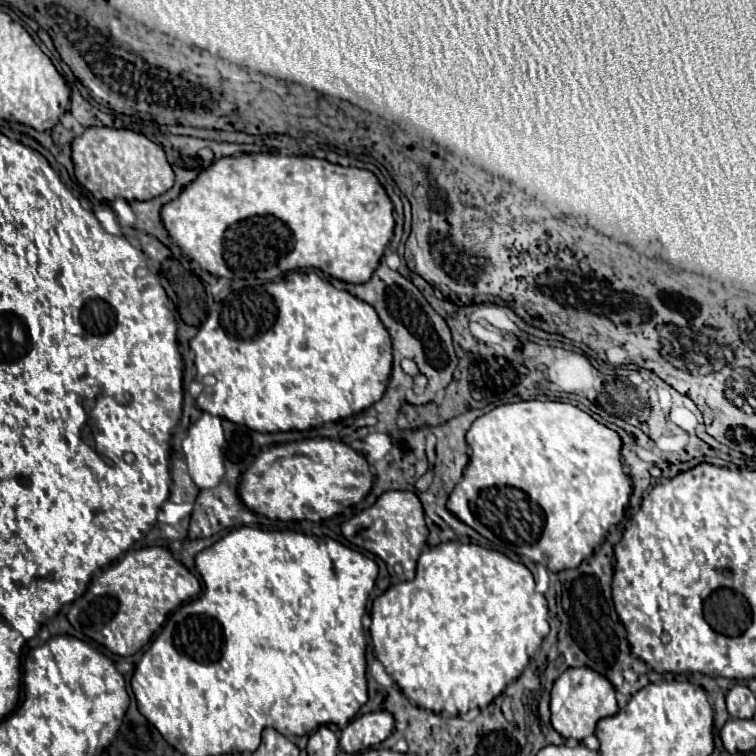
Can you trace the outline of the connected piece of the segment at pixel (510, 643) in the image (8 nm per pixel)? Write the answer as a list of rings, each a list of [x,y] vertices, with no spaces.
[[[460,542],[425,548],[417,560],[415,580],[391,586],[375,598],[371,620],[369,630],[377,658],[403,694],[419,708],[437,714],[447,710],[453,716],[465,714],[471,706],[489,706],[509,682],[519,678],[531,654],[549,634],[547,600],[535,592],[533,574],[501,552]]]

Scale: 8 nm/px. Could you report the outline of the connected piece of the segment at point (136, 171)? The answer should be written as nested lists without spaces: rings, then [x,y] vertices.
[[[87,128],[73,140],[73,164],[75,178],[103,202],[113,202],[115,198],[125,198],[127,202],[151,200],[171,190],[175,182],[161,146],[133,130]]]

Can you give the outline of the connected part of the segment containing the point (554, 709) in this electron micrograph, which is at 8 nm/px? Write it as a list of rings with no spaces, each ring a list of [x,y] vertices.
[[[589,666],[581,668],[567,668],[551,688],[551,724],[563,738],[573,738],[581,742],[585,736],[591,736],[597,728],[597,722],[605,716],[617,714],[617,698],[615,686],[609,682],[607,676],[595,672]]]

